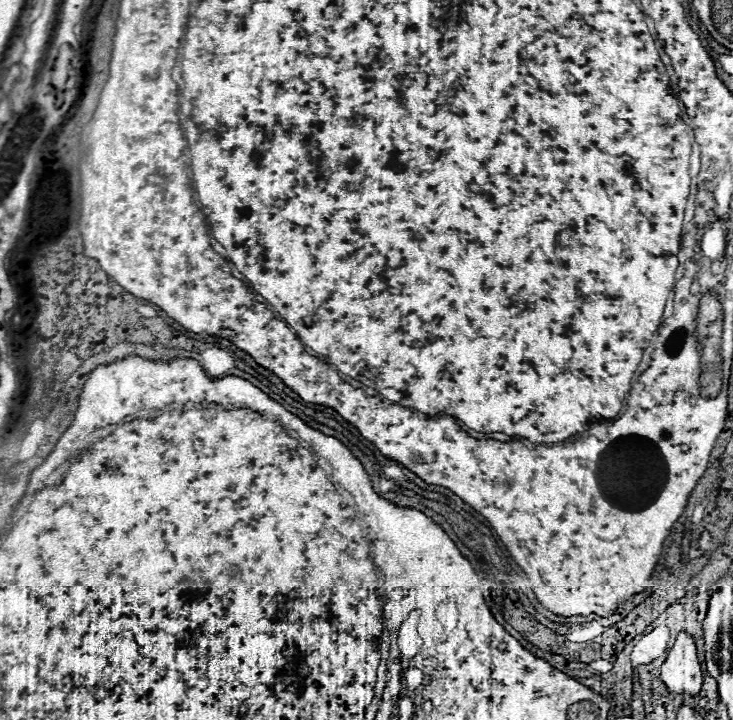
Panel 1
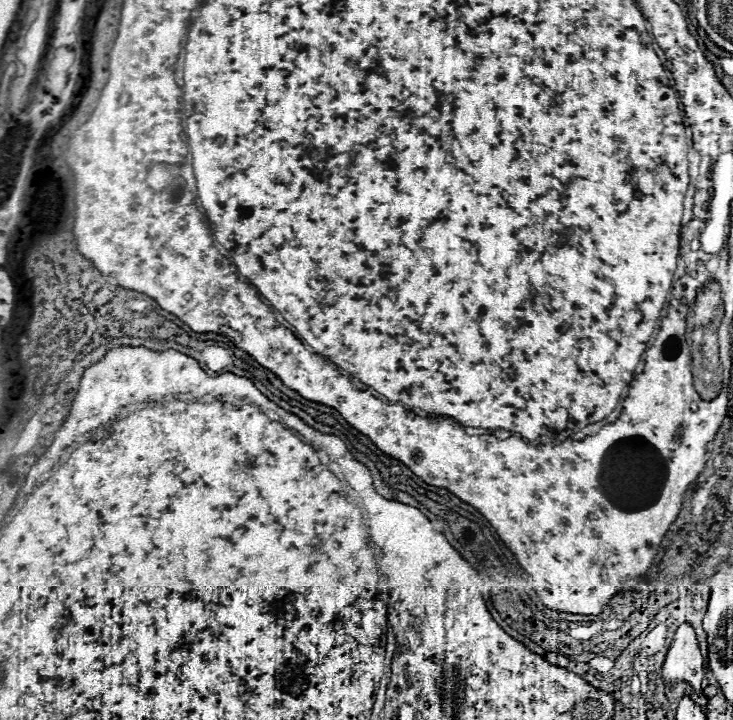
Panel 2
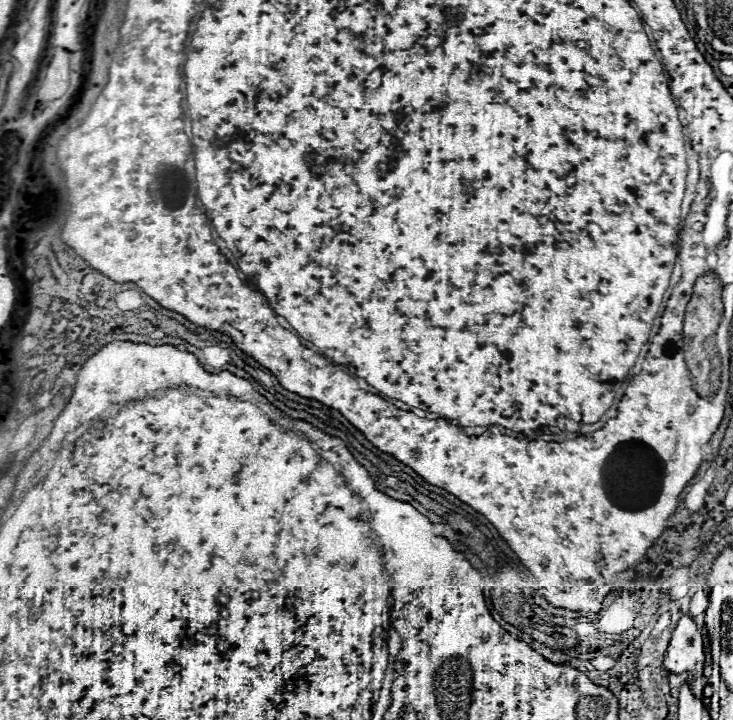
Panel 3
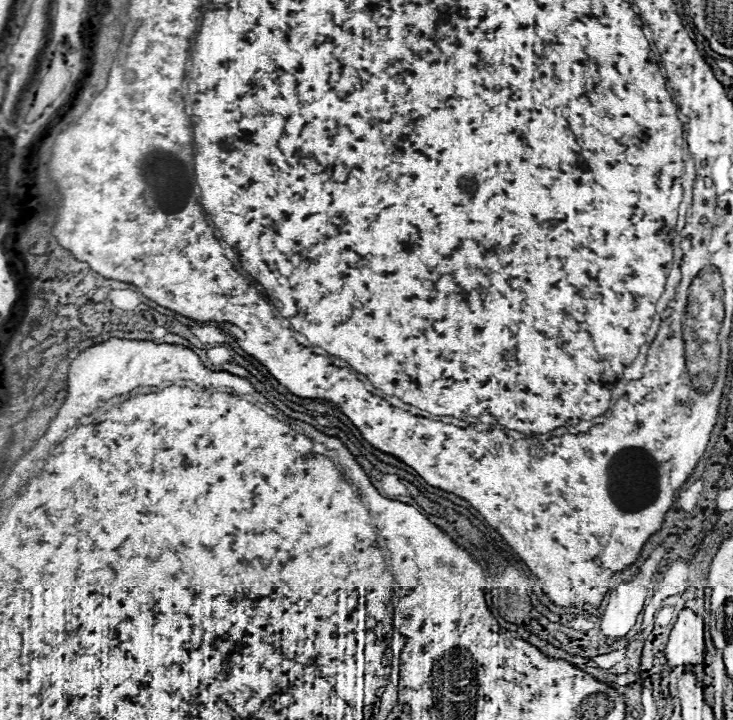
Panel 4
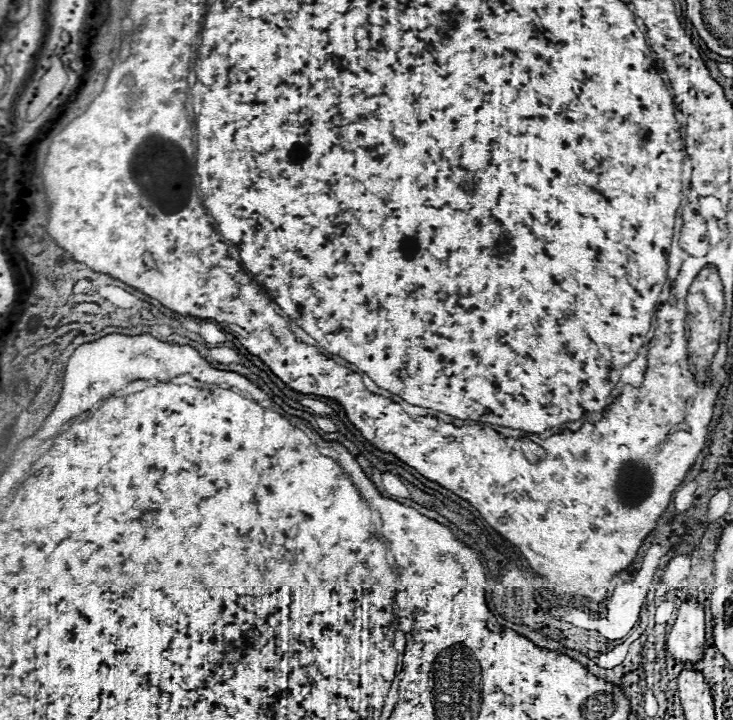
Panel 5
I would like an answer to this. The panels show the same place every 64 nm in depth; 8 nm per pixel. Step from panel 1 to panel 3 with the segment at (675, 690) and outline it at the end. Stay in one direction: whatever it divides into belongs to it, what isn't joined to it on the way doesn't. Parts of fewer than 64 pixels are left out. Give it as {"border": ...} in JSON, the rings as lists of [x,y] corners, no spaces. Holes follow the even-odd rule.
{"border":[[[684,616],[678,622],[664,656],[664,668],[670,674],[688,674],[690,678],[702,672],[704,668],[702,634],[690,616]]]}

